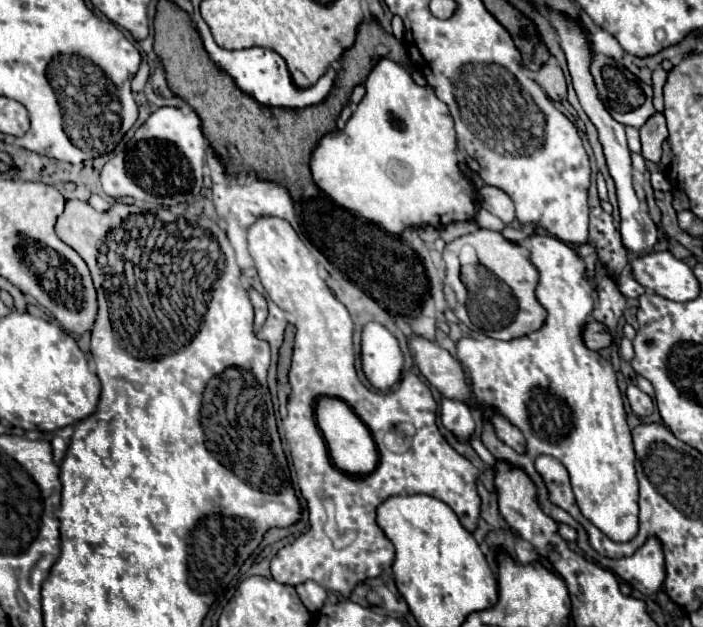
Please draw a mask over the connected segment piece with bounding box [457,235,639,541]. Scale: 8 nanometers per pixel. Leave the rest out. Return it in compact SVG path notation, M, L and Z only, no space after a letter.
M533 235L529 239L529 251L531 251L531 259L533 263L537 265L541 277L539 277L539 287L537 287L537 299L543 303L543 307L547 309L547 319L545 319L545 325L539 329L539 331L533 331L525 337L519 337L519 339L511 339L511 341L499 341L499 339L493 339L481 332L477 332L475 337L461 337L457 341L457 359L461 361L461 365L469 371L469 377L471 377L471 383L473 383L473 393L475 397L479 399L479 403L487 405L487 407L495 407L501 415L505 415L509 419L511 425L519 427L519 431L525 435L527 439L527 453L525 455L517 455L511 447L507 447L505 443L497 443L497 437L493 433L493 427L489 423L485 423L483 427L483 435L481 435L481 441L483 445L493 453L495 459L499 461L505 461L513 467L519 467L523 469L529 477L531 475L537 475L535 471L535 459L537 455L551 455L555 459L559 459L563 463L563 467L567 469L569 473L569 479L571 479L571 487L573 487L573 493L575 493L575 499L577 499L577 505L583 513L583 517L587 521L591 521L599 531L603 531L609 539L613 541L631 541L635 535L637 535L639 529L639 483L637 477L635 477L635 449L633 449L633 441L631 441L631 431L627 427L627 421L625 421L625 409L623 409L623 399L621 399L621 393L619 393L619 387L617 387L617 377L615 377L615 371L611 365L603 365L603 357L597 353L597 351L589 351L583 343L583 337L581 337L581 329L583 329L583 323L587 321L587 315L591 315L593 311L593 285L589 279L583 277L585 273L585 263L581 257L577 257L575 249L571 249L569 245L565 245L563 241L555 239L555 237L549 237L549 235Z

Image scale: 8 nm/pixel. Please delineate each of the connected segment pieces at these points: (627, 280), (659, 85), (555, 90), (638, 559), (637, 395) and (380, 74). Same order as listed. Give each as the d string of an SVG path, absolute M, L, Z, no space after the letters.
M615 277L617 279L617 287L625 297L639 297L645 293L645 289L633 279L633 277Z
M657 67L653 71L653 103L657 111L663 111L663 85L667 81L667 71L663 67Z
M545 63L537 77L535 77L535 83L545 91L545 95L551 99L551 101L561 101L565 95L567 95L567 85L565 85L565 77L563 77L563 71L559 69L559 65L551 65L551 63Z
M633 553L631 557L601 559L597 563L613 571L617 577L627 581L631 587L635 587L643 595L655 595L665 579L663 555Z
M629 385L627 387L627 401L631 405L631 411L637 415L637 417L647 417L653 413L655 405L653 405L653 399L649 395L645 395L639 387L635 385Z
M381 59L375 69L371 71L371 75L367 77L365 81L365 99L357 105L357 111L353 113L353 117L349 119L347 123L347 129L343 131L335 131L335 133L329 133L325 135L321 141L319 141L319 147L313 151L313 157L311 157L311 173L313 173L313 179L317 183L319 189L323 189L335 203L339 203L341 207L345 209L351 209L355 211L357 215L365 217L367 221L373 221L373 223L379 223L383 225L389 233L401 233L407 225L409 227L423 227L423 225L433 225L437 227L439 223L439 229L445 227L447 223L451 221L469 221L475 217L477 213L477 193L473 191L473 187L469 185L469 181L463 177L463 173L459 171L459 159L457 159L457 145L455 145L455 129L453 129L453 119L449 115L449 109L443 101L439 101L433 93L433 89L427 85L427 87L421 87L417 85L411 75L407 73L405 67L401 67L399 63L391 61L391 59Z

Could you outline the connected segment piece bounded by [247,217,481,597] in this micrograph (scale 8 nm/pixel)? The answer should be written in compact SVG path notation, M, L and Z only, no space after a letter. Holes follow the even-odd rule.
M261 217L255 225L249 227L247 239L249 239L249 253L255 261L255 269L259 273L259 279L261 279L267 295L271 297L273 303L277 303L283 311L287 311L291 315L291 319L297 327L293 363L291 363L291 369L289 369L291 393L287 397L287 419L283 419L283 427L285 427L285 441L289 443L289 449L291 449L293 467L297 471L297 485L299 485L301 495L305 497L305 503L307 503L311 529L307 533L299 535L291 543L291 549L287 549L287 545L283 549L279 549L279 553L271 559L271 575L277 583L285 583L285 585L293 585L293 587L305 583L307 579L311 579L311 581L319 583L321 587L325 587L329 591L335 591L343 597L349 597L357 583L361 583L369 577L377 577L387 567L393 565L393 559L395 559L393 543L385 537L383 529L377 525L377 519L375 519L377 517L377 507L385 499L389 499L393 495L411 495L411 493L423 493L425 491L425 495L431 495L435 499L445 501L457 513L461 525L469 533L473 533L477 529L479 507L481 507L481 499L477 495L477 473L479 471L477 471L477 467L471 465L471 461L461 457L439 433L437 415L435 415L437 403L433 401L429 387L415 373L405 373L403 381L393 391L389 391L385 395L369 389L367 385L363 385L363 381L359 381L359 375L357 375L357 369L355 369L355 349L353 349L355 325L353 325L351 315L345 309L345 305L341 301L337 301L333 291L327 287L328 272L321 267L319 261L315 259L316 257L310 253L314 251L314 245L295 233L293 227L285 219L279 219L279 217ZM319 397L333 397L333 399L345 401L347 405L353 407L353 413L369 427L371 437L377 441L377 449L379 449L379 465L373 473L369 473L365 477L351 477L351 475L339 471L331 463L327 447L323 445L323 435L321 435L321 431L319 431L319 427L313 419L315 401ZM397 423L413 423L413 427L415 427L415 435L411 437L411 445L405 453L393 453L383 445L385 433ZM318 493L324 493L325 497L331 497L337 503L339 517L353 517L351 525L357 531L357 539L345 551L335 551L329 537L324 533L327 515Z

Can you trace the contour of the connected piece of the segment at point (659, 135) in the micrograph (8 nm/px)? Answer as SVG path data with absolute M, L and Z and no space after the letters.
M655 113L651 119L641 127L641 155L647 161L653 161L655 165L661 163L661 145L667 139L667 127L665 127L665 115Z

